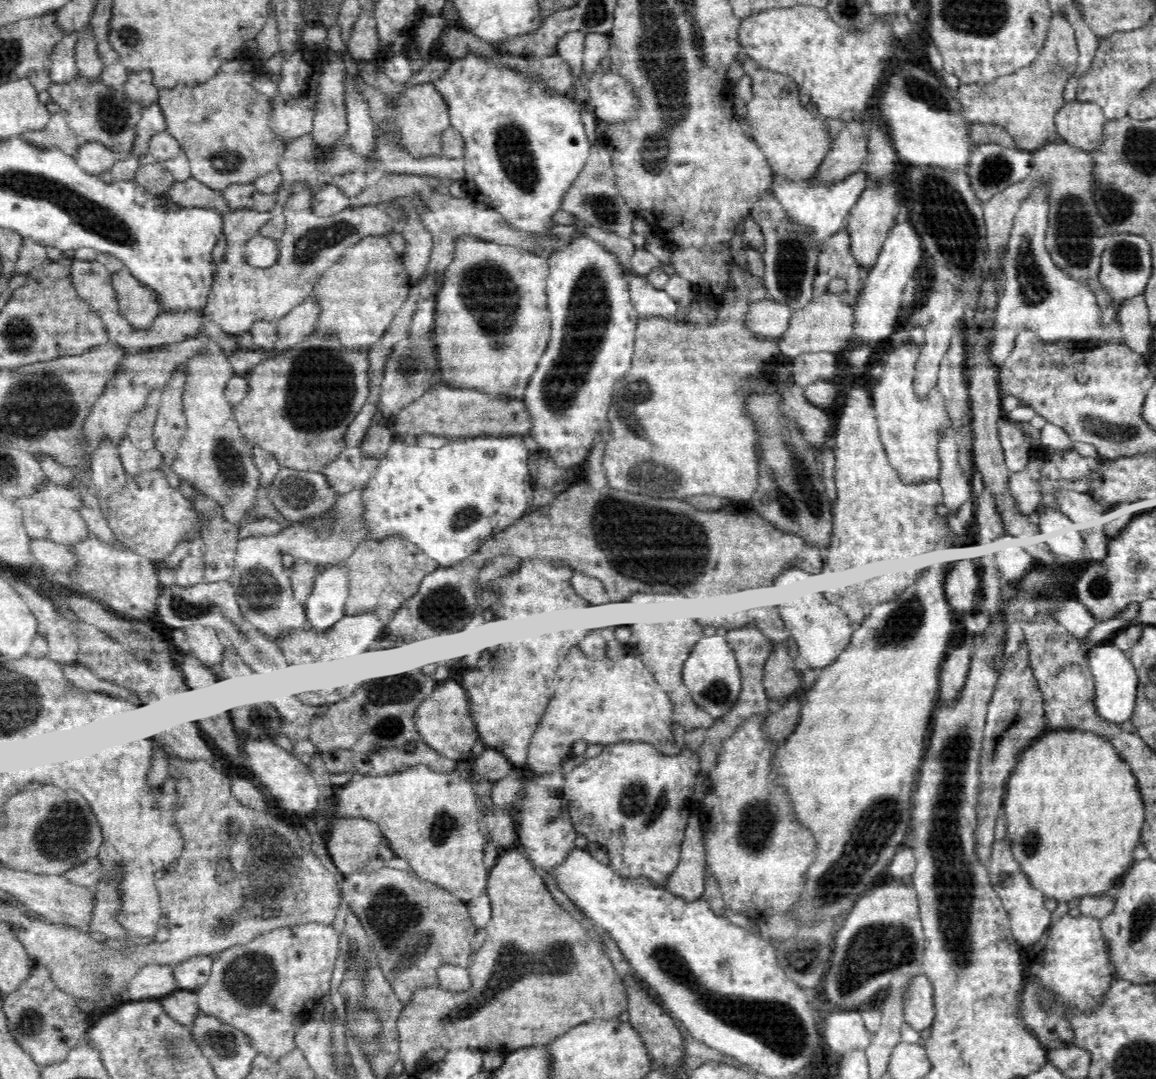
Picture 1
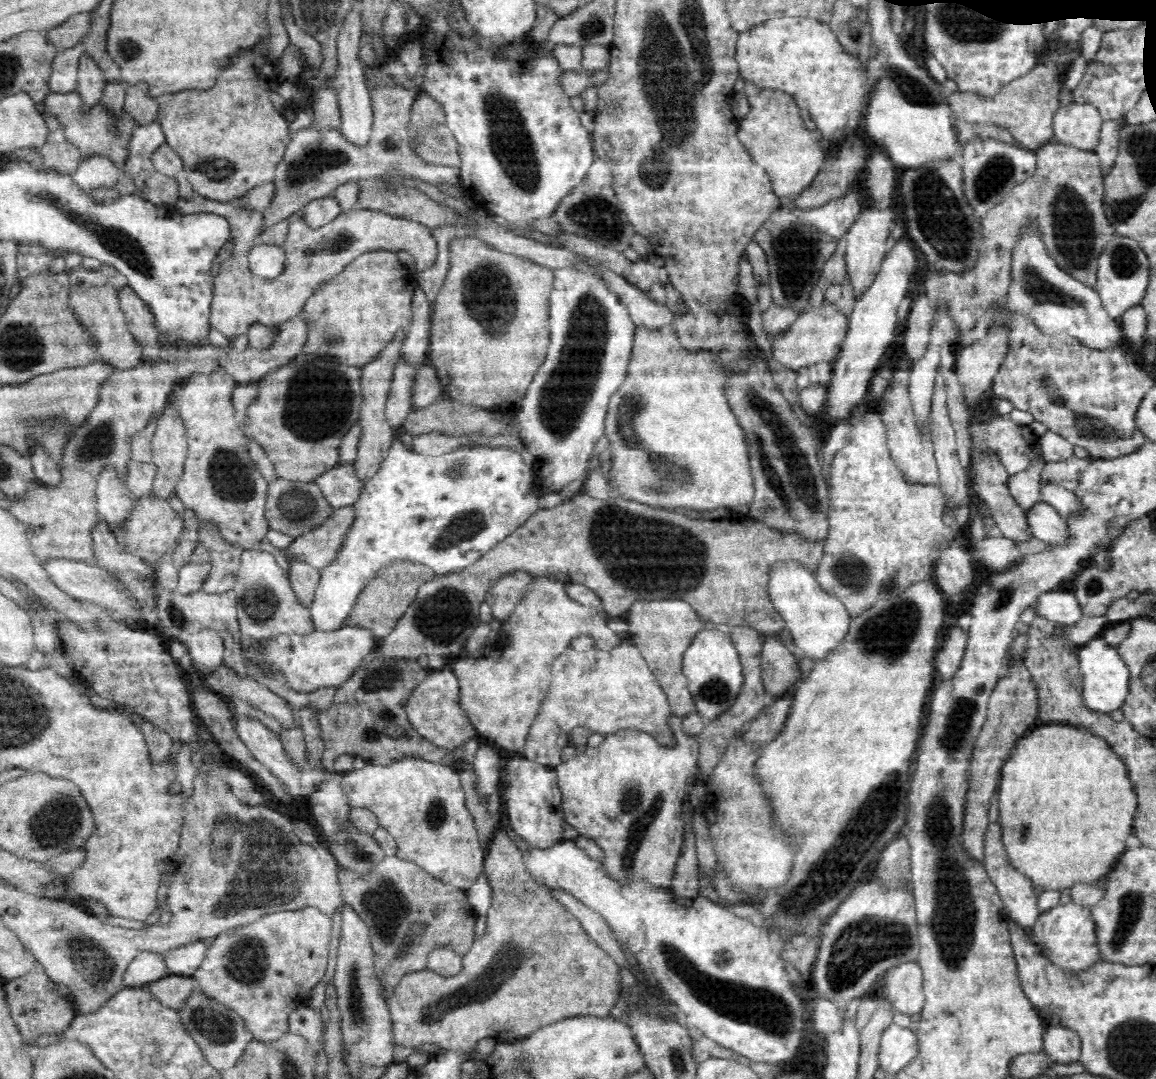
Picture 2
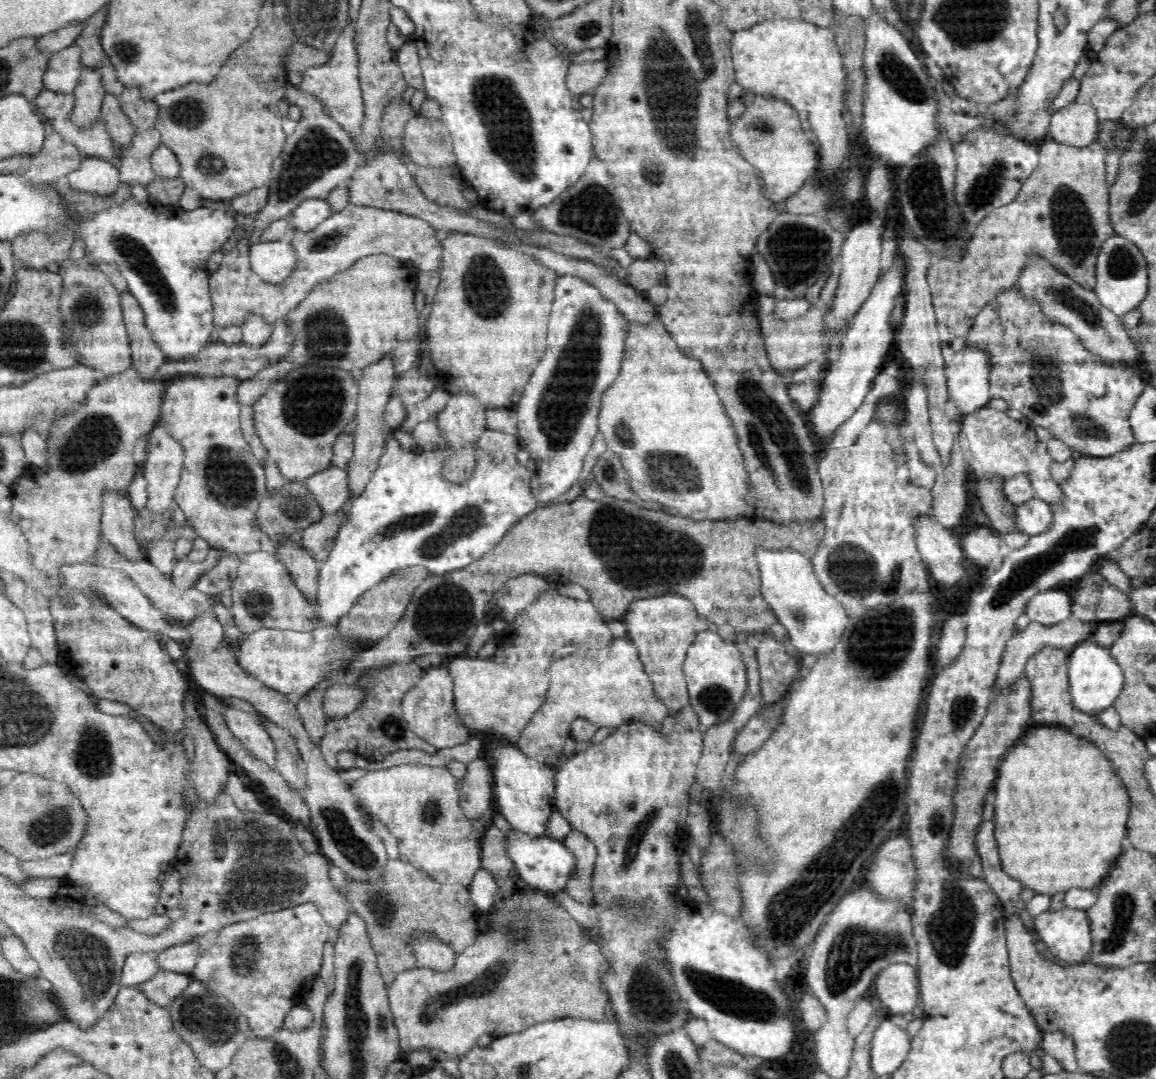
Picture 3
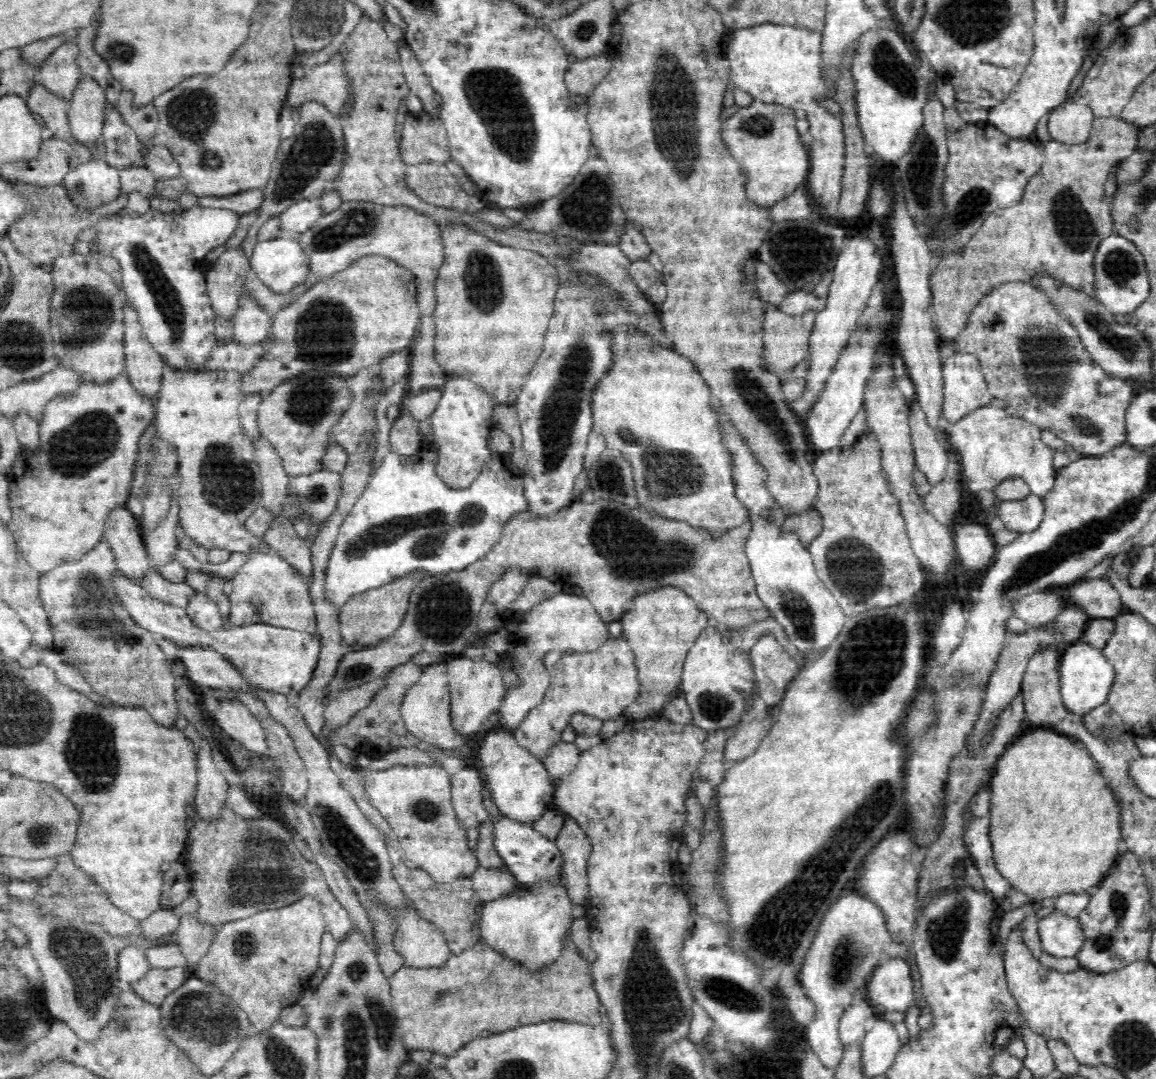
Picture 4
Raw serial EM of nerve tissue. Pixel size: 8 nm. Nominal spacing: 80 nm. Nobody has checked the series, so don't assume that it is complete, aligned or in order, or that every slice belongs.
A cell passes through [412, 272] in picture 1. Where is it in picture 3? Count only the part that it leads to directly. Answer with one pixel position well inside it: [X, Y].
[238, 293]

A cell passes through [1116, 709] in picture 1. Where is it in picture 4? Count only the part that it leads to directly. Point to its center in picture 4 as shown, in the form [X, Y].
[1089, 678]

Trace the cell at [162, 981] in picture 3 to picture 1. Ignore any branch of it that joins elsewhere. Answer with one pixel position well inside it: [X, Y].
[184, 1006]

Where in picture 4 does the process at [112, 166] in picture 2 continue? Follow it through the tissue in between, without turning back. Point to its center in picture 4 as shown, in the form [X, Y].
[95, 182]

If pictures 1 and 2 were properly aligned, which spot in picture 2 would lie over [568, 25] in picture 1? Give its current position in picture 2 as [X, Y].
[570, 36]

